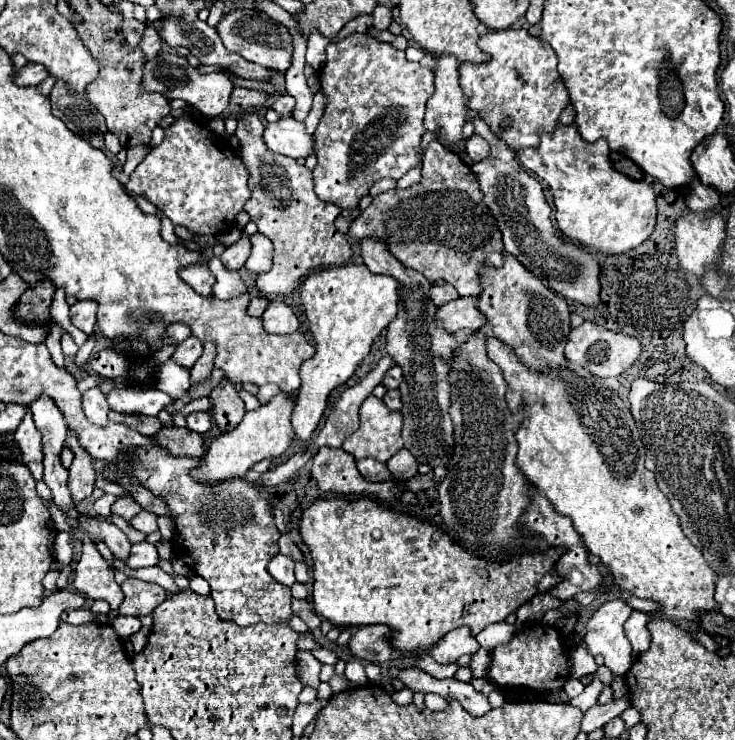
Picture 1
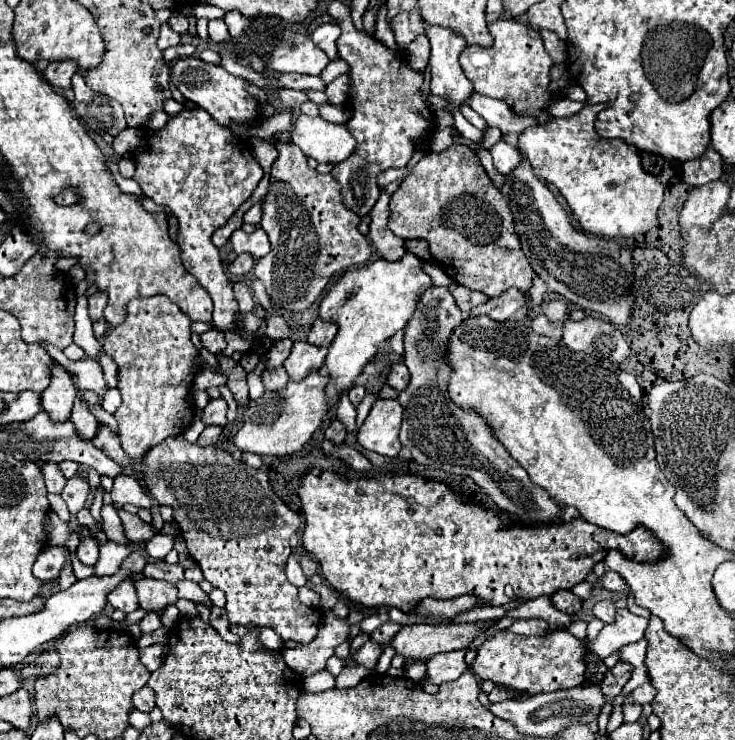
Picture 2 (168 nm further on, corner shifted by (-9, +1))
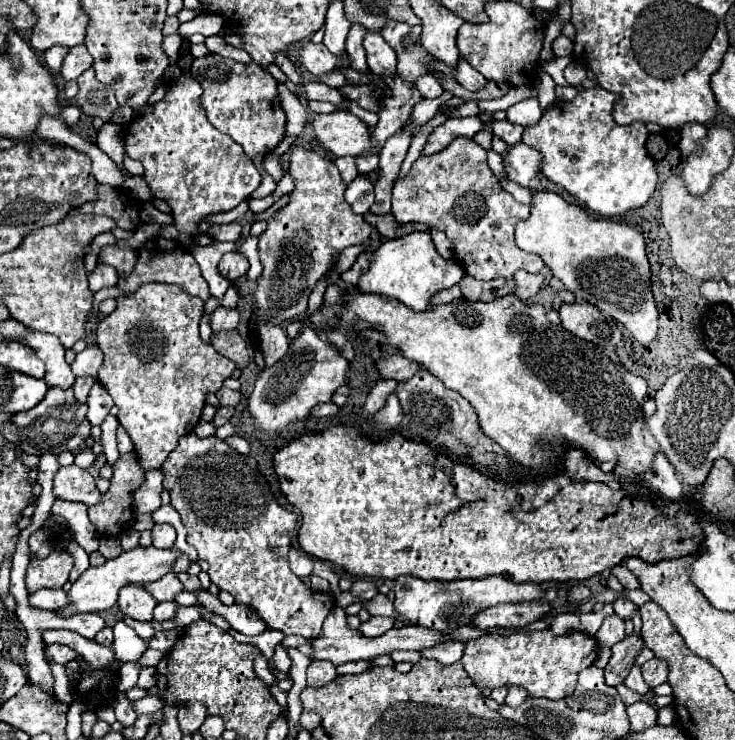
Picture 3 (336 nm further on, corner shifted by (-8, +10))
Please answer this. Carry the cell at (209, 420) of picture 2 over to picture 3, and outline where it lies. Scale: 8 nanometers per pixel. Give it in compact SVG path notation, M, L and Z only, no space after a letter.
M222 387L222 389L216 393L216 397L220 399L220 405L222 405L222 407L226 407L226 405L236 407L236 405L240 403L240 399L242 399L242 393L240 393L240 391L232 391L232 389Z

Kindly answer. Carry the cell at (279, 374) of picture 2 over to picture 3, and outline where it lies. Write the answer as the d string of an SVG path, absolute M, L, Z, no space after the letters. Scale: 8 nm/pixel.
M260 325L260 345L262 345L262 355L266 361L266 367L272 367L288 351L286 333L280 327Z

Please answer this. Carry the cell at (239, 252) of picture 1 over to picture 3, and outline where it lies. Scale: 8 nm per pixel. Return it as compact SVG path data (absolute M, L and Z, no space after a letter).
M226 253L222 259L220 259L220 263L218 263L218 271L220 271L220 275L222 277L226 277L228 281L236 281L236 279L240 279L240 277L244 277L246 275L246 271L248 271L248 261L246 261L246 257L242 257L240 253Z

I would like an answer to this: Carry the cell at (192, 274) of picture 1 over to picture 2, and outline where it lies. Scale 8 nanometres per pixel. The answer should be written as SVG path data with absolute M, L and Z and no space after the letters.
M183 108L179 116L169 118L167 126L147 138L133 156L137 170L135 180L143 194L157 204L171 208L179 220L179 238L183 266L209 292L215 310L213 324L217 330L233 330L239 318L237 300L233 296L231 278L225 274L219 250L211 242L211 234L225 226L237 208L253 194L263 168L249 150L249 144L235 138L229 128L219 126L201 108Z

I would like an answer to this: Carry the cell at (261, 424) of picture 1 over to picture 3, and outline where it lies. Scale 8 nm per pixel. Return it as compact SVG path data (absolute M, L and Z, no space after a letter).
M304 327L290 343L288 353L276 365L266 367L254 385L248 407L256 427L278 433L290 423L306 419L312 407L330 401L332 393L346 383L346 369L348 359L342 355L342 351L320 337L320 333L312 327Z

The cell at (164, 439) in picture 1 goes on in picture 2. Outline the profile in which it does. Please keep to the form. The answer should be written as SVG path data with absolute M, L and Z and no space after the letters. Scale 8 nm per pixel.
M207 426L207 428L201 432L197 444L201 444L201 446L211 446L211 444L217 442L219 434L221 434L221 428L219 428L219 426Z

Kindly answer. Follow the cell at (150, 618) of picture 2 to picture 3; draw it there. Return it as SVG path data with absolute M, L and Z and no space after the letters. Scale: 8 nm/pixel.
M168 601L168 603L158 603L154 609L154 621L162 623L166 619L174 619L178 611L178 603L176 601Z

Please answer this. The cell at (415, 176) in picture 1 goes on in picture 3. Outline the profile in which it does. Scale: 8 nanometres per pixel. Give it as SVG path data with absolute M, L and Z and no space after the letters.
M506 179L506 181L502 181L500 183L516 201L520 201L520 203L526 203L526 205L530 205L532 203L532 191L528 191L528 189L524 189L522 185L518 185L518 183L514 183L514 181L510 181L510 179Z

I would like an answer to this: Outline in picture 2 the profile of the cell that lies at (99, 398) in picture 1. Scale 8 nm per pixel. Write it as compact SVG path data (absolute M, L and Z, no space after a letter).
M43 344L43 346L47 346L47 352L49 352L63 368L71 370L71 372L77 376L77 388L91 388L99 398L103 398L103 396L107 394L109 388L107 388L107 382L105 382L105 378L103 378L101 364L99 364L97 360L85 358L85 360L79 360L79 362L71 362L71 360L67 360L67 356L65 356L61 350L57 350L57 348L49 346L49 344Z

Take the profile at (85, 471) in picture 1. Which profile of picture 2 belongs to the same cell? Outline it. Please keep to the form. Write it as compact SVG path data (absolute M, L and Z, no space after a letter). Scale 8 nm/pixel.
M79 400L73 406L71 422L73 422L77 434L81 434L81 438L85 438L85 440L91 440L97 434L97 420L95 420L95 416Z

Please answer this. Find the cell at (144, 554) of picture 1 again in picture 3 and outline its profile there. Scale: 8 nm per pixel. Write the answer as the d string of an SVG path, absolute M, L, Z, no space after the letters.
M156 523L152 529L152 545L160 547L160 549L168 549L174 547L174 539L176 539L176 531L172 525L168 523Z

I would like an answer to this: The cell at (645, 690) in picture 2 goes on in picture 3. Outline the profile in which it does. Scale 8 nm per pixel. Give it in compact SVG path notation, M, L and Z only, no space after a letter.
M654 657L642 665L642 675L644 675L644 681L648 683L648 687L654 689L668 679L668 663Z

